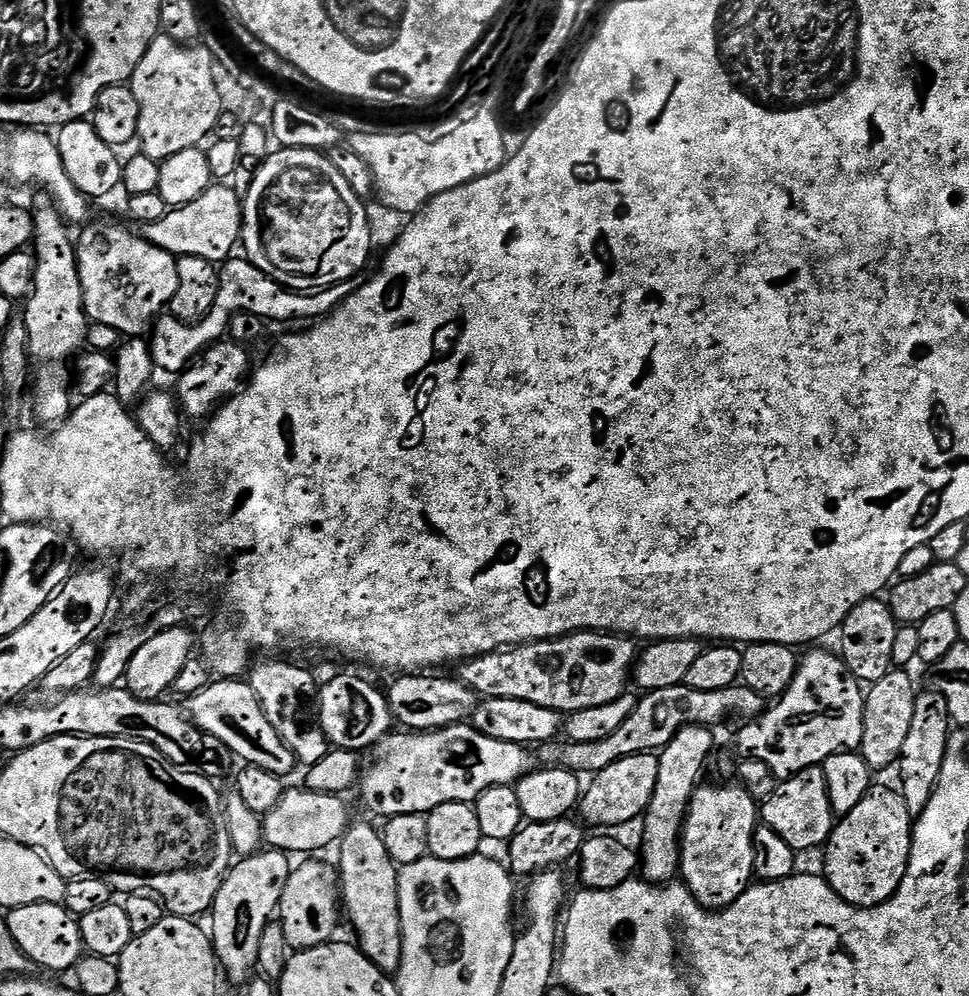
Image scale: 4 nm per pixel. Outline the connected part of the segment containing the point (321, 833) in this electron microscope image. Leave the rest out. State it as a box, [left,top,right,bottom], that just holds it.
[262,787,350,854]

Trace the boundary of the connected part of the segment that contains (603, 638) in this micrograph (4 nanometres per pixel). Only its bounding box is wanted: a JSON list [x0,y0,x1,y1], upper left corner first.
[458,630,638,714]

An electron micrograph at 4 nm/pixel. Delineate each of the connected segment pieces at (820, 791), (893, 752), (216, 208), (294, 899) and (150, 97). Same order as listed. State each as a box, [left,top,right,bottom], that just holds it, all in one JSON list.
[[758,767,838,854],[858,670,918,770],[142,182,243,265],[278,858,342,950],[130,34,222,162]]

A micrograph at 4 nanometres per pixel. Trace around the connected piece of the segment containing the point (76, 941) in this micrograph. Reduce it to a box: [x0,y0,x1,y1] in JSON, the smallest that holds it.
[7,904,85,973]

